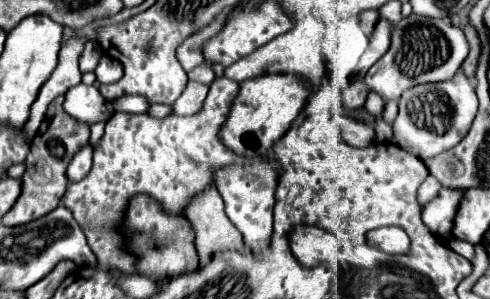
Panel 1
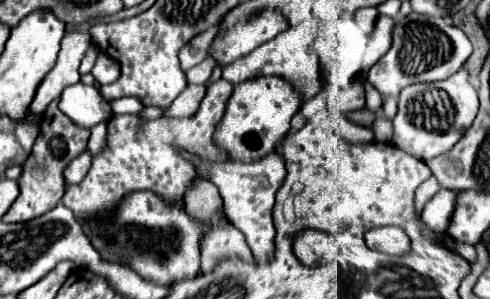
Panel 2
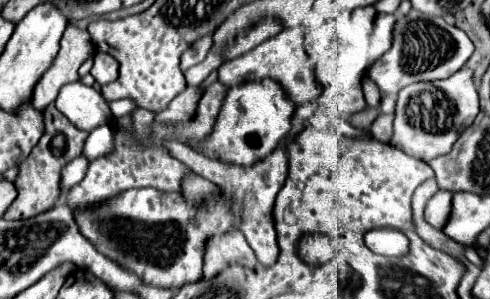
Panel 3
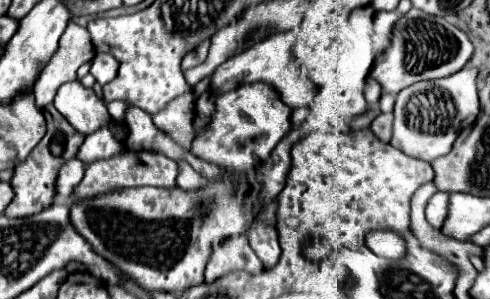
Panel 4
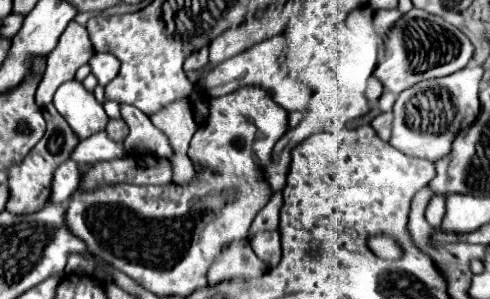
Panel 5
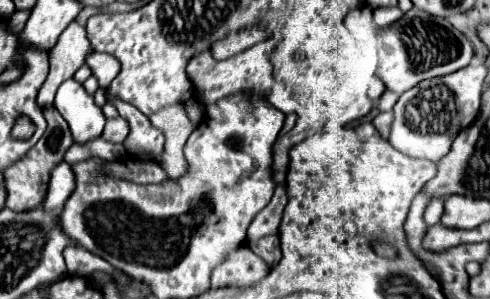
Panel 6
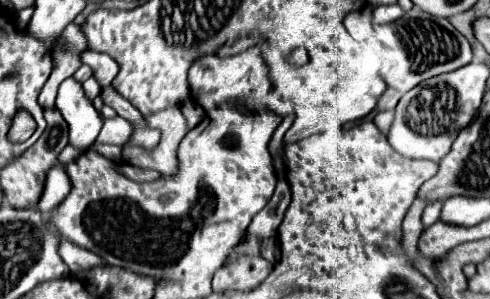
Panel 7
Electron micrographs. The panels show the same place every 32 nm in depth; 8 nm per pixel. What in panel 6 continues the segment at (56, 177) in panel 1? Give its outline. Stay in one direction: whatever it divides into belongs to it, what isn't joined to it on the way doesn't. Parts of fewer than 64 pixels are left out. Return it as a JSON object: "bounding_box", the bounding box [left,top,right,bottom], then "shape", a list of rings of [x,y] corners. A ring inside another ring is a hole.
{"bounding_box":[2,108,72,212],"shape":[[[46,108],[44,118],[48,122],[48,128],[44,136],[38,140],[36,146],[32,146],[16,164],[10,164],[2,174],[4,174],[4,190],[6,190],[6,206],[10,210],[22,212],[22,210],[34,210],[40,206],[46,194],[46,184],[50,178],[50,170],[62,162],[62,154],[66,148],[72,146],[72,136],[66,120],[56,112],[56,108]]]}

